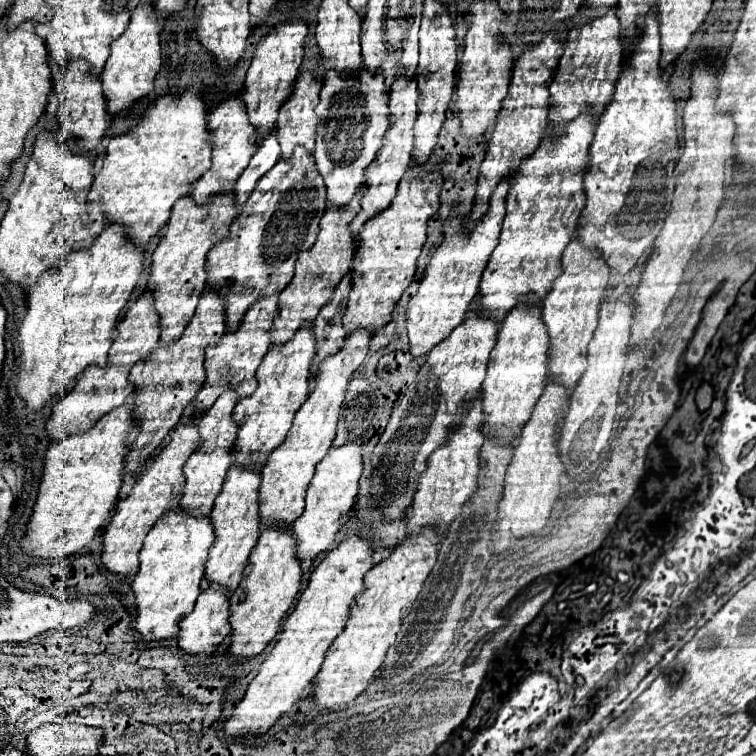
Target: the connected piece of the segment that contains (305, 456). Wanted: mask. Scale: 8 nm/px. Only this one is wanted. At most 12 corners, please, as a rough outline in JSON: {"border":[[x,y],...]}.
{"border":[[367,330],[323,358],[313,392],[261,468],[263,524],[303,514]]}

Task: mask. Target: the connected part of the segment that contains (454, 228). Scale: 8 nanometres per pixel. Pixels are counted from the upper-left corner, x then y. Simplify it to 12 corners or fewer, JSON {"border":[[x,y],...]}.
{"border":[[509,178],[473,228],[453,206],[407,306],[411,354],[463,322],[499,242]]}

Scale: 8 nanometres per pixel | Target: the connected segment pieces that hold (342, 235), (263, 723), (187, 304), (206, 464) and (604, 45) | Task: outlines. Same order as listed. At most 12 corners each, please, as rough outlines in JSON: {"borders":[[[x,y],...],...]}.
{"borders":[[[367,186],[327,206],[317,242],[299,254],[279,294],[271,342],[315,320],[351,268],[349,224]],[[349,534],[313,570],[225,722],[267,732],[307,696],[373,566]],[[235,192],[183,196],[149,272],[161,344],[205,288],[209,248],[239,214]],[[221,392],[199,418],[181,506],[209,514],[231,462],[239,398]],[[617,6],[569,30],[549,86],[555,130],[611,102]]]}

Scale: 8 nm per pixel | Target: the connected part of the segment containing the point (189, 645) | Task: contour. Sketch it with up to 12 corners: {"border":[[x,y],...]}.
{"border":[[209,582],[177,644],[213,652],[231,632],[229,594]]}

